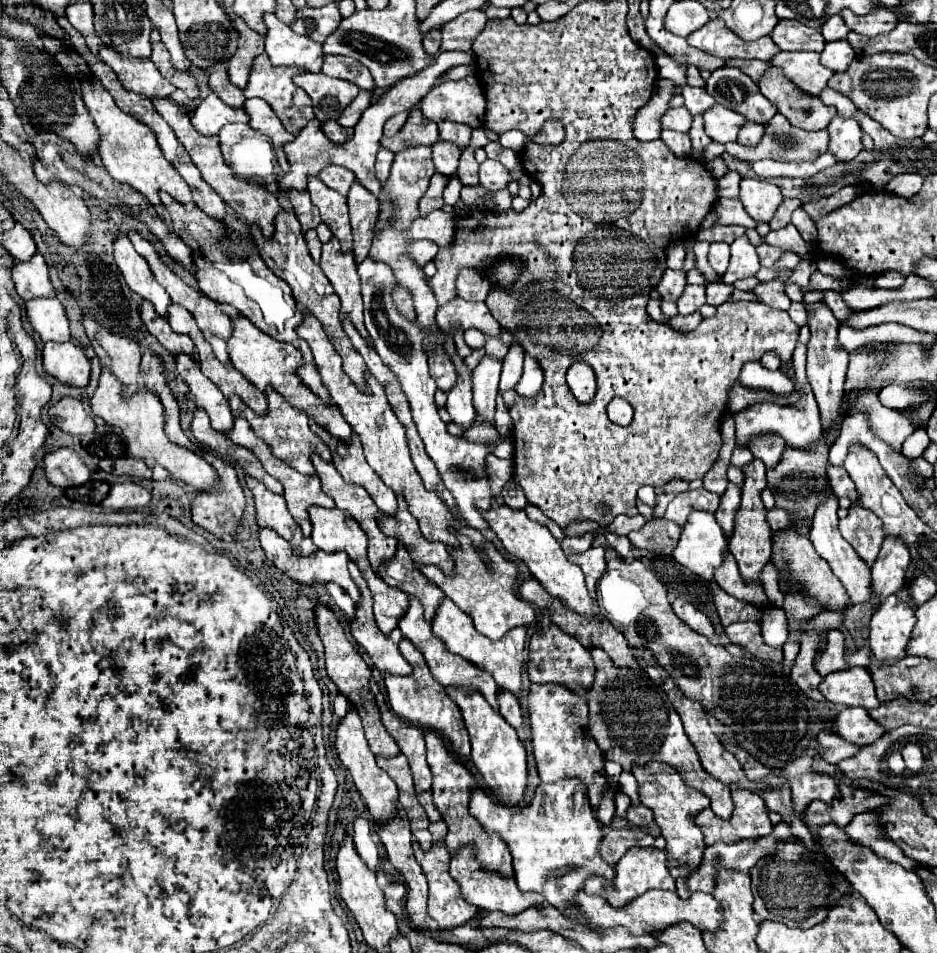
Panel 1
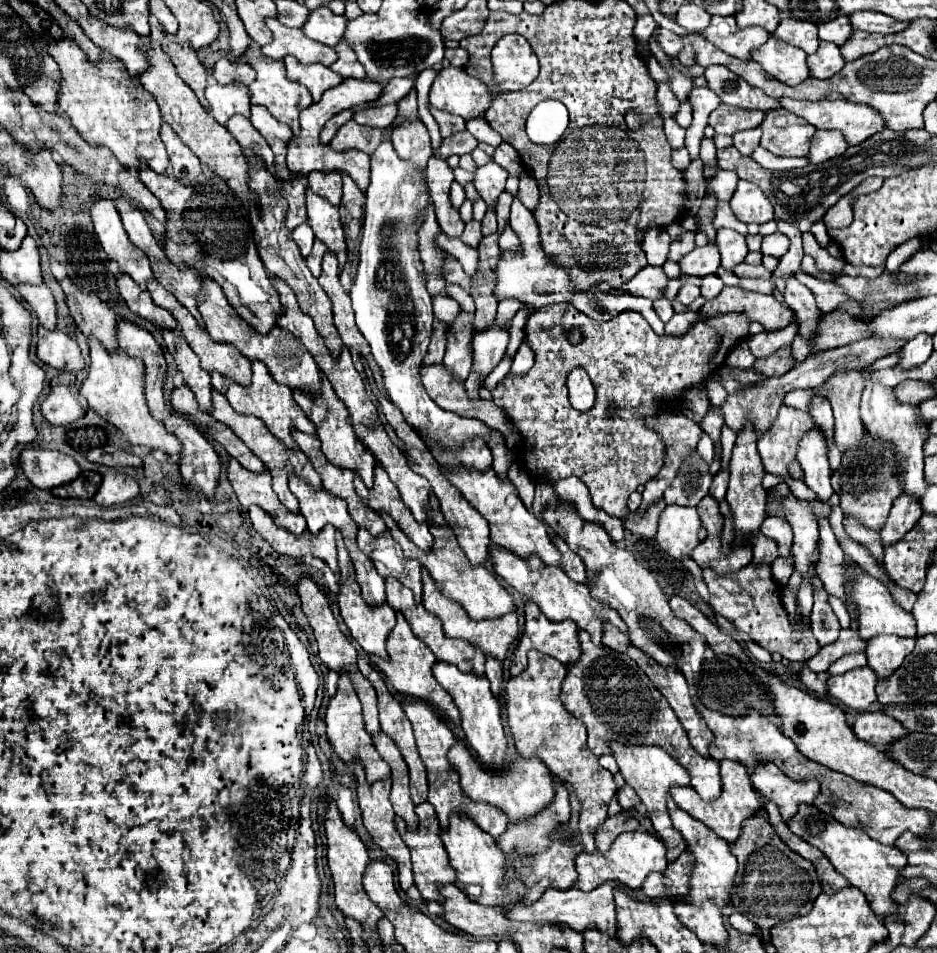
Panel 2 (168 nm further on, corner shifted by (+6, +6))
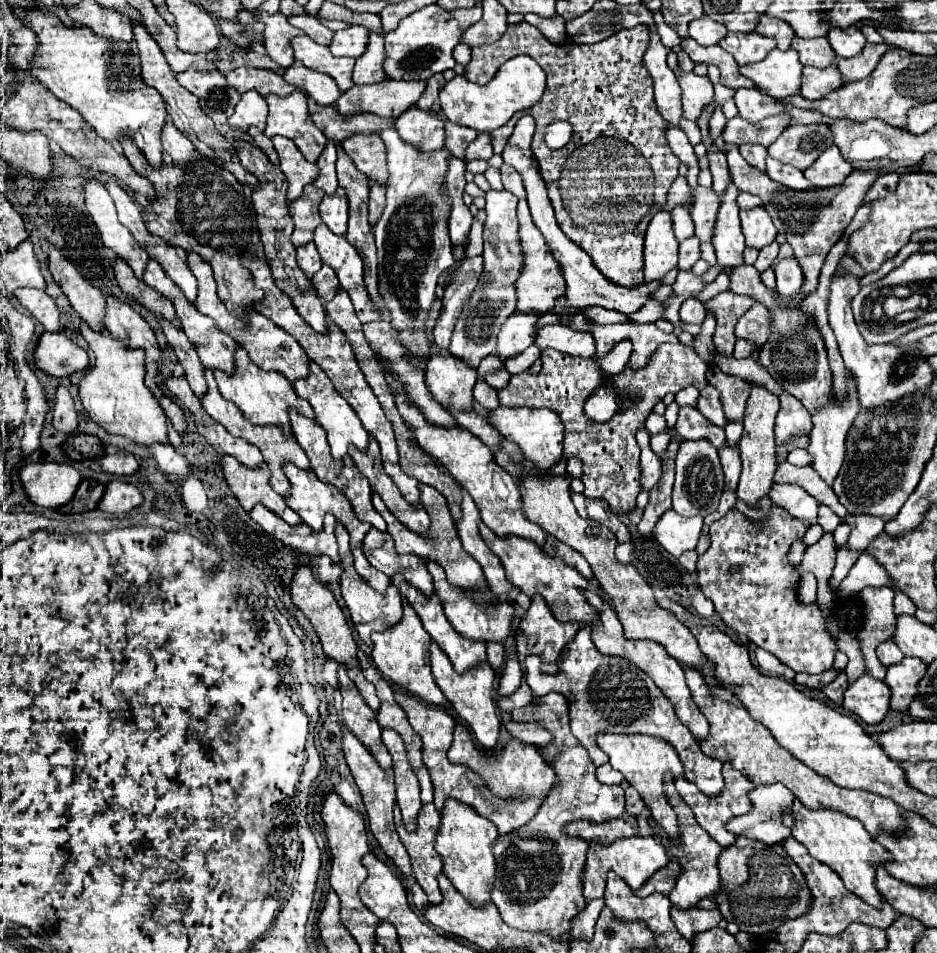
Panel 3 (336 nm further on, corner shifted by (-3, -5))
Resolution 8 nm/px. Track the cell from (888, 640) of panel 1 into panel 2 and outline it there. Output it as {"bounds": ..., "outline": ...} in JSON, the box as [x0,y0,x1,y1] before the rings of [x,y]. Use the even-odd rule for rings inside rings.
{"bounds":[865,636,915,678],"outline":[[[873,636],[867,642],[865,654],[869,666],[879,678],[893,674],[907,654],[915,648],[915,638],[897,638],[897,636]]]}

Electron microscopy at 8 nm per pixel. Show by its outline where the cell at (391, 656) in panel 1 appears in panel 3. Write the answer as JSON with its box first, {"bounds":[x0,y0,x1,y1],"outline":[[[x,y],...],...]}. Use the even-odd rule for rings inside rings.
{"bounds":[334,523,402,647],"outline":[[[336,523],[334,533],[336,533],[336,539],[338,539],[340,561],[342,561],[342,569],[344,569],[342,575],[340,575],[342,597],[344,597],[344,601],[346,601],[346,607],[348,607],[348,611],[350,611],[350,617],[352,617],[352,621],[354,621],[354,627],[356,627],[360,639],[372,647],[370,635],[372,635],[374,631],[386,631],[388,627],[392,627],[392,625],[396,625],[396,623],[400,621],[400,617],[402,617],[400,593],[398,593],[398,589],[396,589],[392,583],[390,583],[390,587],[388,587],[386,593],[376,593],[374,589],[370,589],[368,583],[356,573],[356,569],[354,569],[354,565],[352,565],[352,551],[350,551],[350,547],[348,547],[348,533],[346,533],[346,529],[342,527],[342,523]]]}

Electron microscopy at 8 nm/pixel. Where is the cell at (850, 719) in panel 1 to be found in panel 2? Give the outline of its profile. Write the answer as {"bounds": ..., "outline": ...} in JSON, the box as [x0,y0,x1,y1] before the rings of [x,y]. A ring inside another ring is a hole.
{"bounds":[851,712,909,750],"outline":[[[859,712],[851,724],[855,736],[879,750],[883,750],[891,740],[909,734],[895,718],[883,712]]]}

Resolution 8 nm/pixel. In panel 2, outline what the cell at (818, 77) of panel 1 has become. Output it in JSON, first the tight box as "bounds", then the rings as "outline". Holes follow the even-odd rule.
{"bounds":[751,36,809,86],"outline":[[[773,36],[767,40],[767,44],[757,48],[751,58],[759,62],[765,72],[773,74],[787,86],[797,86],[809,78],[807,54],[801,48],[781,42]]]}

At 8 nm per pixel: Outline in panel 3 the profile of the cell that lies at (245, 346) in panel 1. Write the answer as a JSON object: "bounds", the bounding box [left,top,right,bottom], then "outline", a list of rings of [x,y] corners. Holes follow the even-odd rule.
{"bounds":[186,253,310,381],"outline":[[[186,253],[186,261],[188,261],[190,271],[198,279],[198,297],[194,301],[194,307],[200,313],[212,317],[224,333],[228,333],[238,345],[242,345],[248,351],[248,357],[260,369],[264,369],[264,371],[272,371],[272,369],[280,371],[280,373],[286,375],[288,381],[296,381],[296,379],[308,377],[308,361],[310,359],[306,357],[304,349],[296,343],[296,339],[290,333],[286,333],[280,327],[276,327],[274,323],[270,323],[270,319],[266,319],[258,311],[250,311],[248,319],[238,319],[238,317],[230,315],[230,311],[224,307],[224,303],[216,295],[216,281],[212,277],[212,267],[200,255],[194,255],[194,253]]]}

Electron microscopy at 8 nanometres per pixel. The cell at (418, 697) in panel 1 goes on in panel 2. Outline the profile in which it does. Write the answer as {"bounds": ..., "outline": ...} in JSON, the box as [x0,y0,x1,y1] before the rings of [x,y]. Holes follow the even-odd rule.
{"bounds":[371,612,461,726],"outline":[[[397,612],[397,624],[387,638],[387,652],[389,652],[389,660],[383,660],[383,658],[377,658],[377,656],[371,656],[371,660],[379,666],[379,670],[385,674],[385,678],[391,682],[391,686],[401,696],[427,702],[431,708],[439,710],[445,718],[449,718],[455,726],[459,726],[461,716],[457,712],[457,706],[453,704],[453,698],[433,678],[433,662],[437,662],[437,658],[419,638],[415,638],[415,634],[411,632],[411,626],[407,624],[407,620],[403,618],[401,612]]]}

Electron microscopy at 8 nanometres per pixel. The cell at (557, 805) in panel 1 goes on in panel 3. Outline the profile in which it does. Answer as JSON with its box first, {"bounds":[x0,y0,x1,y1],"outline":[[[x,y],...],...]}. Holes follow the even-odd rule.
{"bounds":[448,725,556,799],"outline":[[[464,725],[454,727],[454,739],[448,749],[448,759],[452,763],[462,763],[470,767],[474,773],[478,773],[486,781],[488,789],[494,795],[504,799],[522,797],[522,795],[546,795],[556,783],[554,769],[540,757],[536,745],[512,739],[502,747],[502,751],[484,751],[470,739],[470,733]]]}

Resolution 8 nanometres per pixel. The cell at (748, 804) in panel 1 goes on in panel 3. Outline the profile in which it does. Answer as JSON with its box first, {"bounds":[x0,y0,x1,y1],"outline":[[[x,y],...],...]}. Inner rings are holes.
{"bounds":[674,763,754,847],"outline":[[[724,763],[724,789],[722,789],[722,793],[716,795],[716,797],[706,797],[706,795],[702,795],[702,791],[698,791],[698,787],[696,787],[694,783],[690,783],[688,779],[684,779],[684,777],[678,777],[674,785],[676,785],[676,791],[680,793],[680,797],[682,797],[682,799],[690,805],[690,809],[694,811],[696,821],[700,823],[700,827],[702,827],[708,835],[712,835],[722,847],[730,847],[730,845],[736,841],[736,837],[734,837],[730,831],[726,831],[726,823],[728,823],[732,817],[744,815],[744,813],[748,813],[748,811],[752,809],[752,803],[750,803],[750,799],[748,799],[748,793],[754,789],[754,785],[752,785],[740,771],[732,769],[730,763]]]}

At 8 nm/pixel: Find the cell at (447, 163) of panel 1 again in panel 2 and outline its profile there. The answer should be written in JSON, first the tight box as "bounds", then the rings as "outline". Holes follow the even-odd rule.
{"bounds":[433,130,479,160],"outline":[[[465,130],[465,132],[457,132],[457,134],[445,138],[445,140],[441,142],[441,146],[439,146],[433,154],[435,154],[437,158],[441,158],[441,160],[447,160],[451,154],[457,154],[457,156],[469,154],[477,144],[479,144],[479,142]]]}

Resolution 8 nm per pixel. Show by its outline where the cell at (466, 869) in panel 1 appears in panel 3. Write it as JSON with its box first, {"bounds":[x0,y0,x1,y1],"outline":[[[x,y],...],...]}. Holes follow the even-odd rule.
{"bounds":[434,799,498,905],"outline":[[[446,799],[442,809],[440,829],[434,839],[434,849],[442,857],[442,873],[452,881],[452,885],[474,905],[490,901],[490,887],[494,881],[496,865],[492,857],[492,843],[498,837],[498,831],[492,821],[478,815],[470,805],[456,799]]]}

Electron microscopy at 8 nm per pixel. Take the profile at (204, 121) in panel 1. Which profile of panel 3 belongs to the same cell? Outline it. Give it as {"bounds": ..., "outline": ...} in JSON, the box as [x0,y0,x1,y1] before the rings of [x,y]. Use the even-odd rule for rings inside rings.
{"bounds":[228,91,268,131],"outline":[[[248,91],[242,95],[242,99],[236,105],[236,111],[228,119],[228,123],[238,129],[244,129],[244,131],[252,125],[262,131],[266,125],[266,115],[268,115],[268,105],[266,105],[264,97],[258,95],[258,91]]]}

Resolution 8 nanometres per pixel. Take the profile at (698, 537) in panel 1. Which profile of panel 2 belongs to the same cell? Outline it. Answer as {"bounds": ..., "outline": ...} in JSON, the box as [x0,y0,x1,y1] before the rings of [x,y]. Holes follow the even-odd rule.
{"bounds":[657,506,703,560],"outline":[[[667,506],[659,520],[657,544],[675,560],[691,556],[693,550],[701,544],[699,530],[703,522],[697,508],[689,506]]]}

